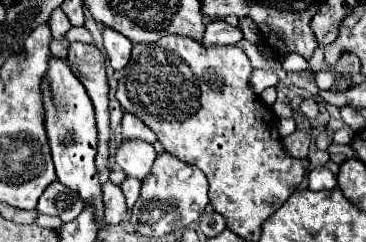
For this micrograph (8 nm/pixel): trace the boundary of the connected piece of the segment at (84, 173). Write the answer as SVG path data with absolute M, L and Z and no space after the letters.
M50 55L50 67L42 77L42 103L46 107L46 137L52 151L58 181L76 191L84 201L90 201L98 213L102 211L102 185L96 175L96 123L94 107L84 85L70 71L62 57Z

